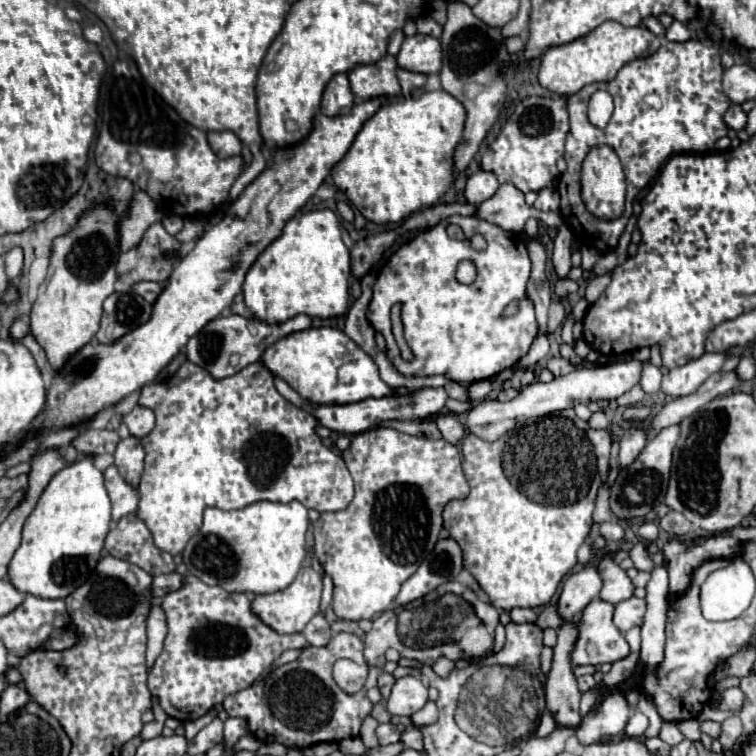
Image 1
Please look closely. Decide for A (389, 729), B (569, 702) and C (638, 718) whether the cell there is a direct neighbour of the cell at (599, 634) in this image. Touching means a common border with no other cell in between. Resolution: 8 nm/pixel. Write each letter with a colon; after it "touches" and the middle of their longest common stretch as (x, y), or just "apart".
A: apart
B: touches (573, 644)
C: apart

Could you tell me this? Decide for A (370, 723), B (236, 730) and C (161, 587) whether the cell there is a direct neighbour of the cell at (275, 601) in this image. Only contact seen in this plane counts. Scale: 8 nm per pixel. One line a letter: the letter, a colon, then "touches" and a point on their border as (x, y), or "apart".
A: apart
B: apart
C: apart

